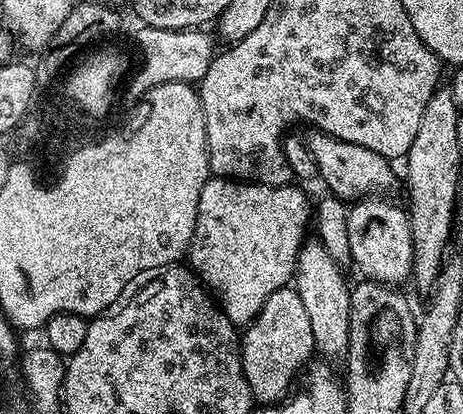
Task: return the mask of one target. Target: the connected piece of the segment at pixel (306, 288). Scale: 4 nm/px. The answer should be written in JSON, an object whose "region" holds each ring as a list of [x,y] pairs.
{"region":[[[306,241],[302,243],[297,258],[297,269],[295,272],[295,286],[299,298],[303,300],[303,306],[307,308],[307,318],[311,320],[311,333],[315,337],[315,351],[318,356],[325,359],[344,360],[349,351],[349,330],[351,329],[351,290],[350,280],[345,280],[341,273],[342,264],[327,253],[319,241]]]}

